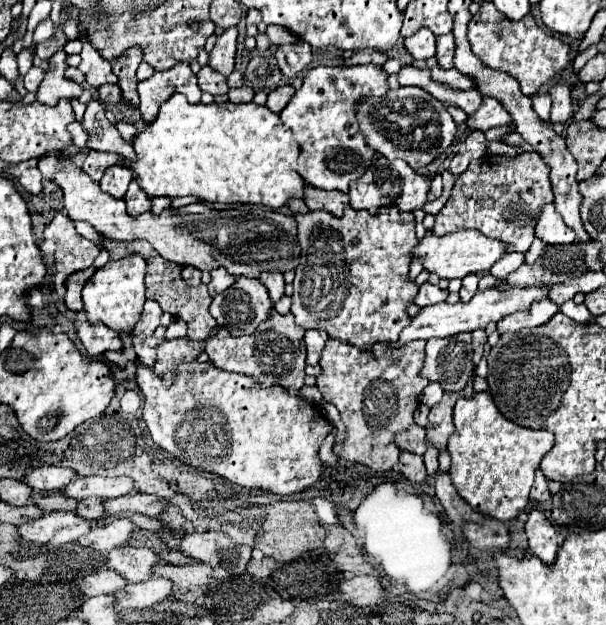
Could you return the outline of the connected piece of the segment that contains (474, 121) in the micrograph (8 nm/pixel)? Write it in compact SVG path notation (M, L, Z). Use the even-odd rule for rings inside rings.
M484 97L482 105L478 107L478 111L474 115L468 117L466 127L472 131L488 131L490 127L498 127L498 125L506 125L510 123L512 117L508 115L508 111L502 107L502 103L496 103L496 99Z

